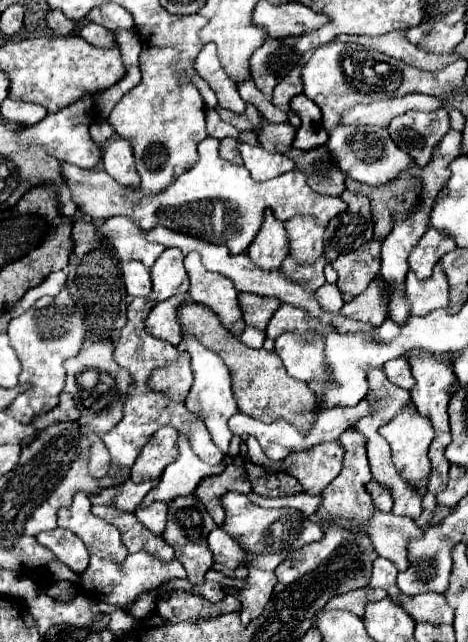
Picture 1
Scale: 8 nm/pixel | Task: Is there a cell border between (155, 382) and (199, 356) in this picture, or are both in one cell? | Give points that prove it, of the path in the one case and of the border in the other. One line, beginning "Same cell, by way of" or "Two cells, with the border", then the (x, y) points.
Two cells, with the border (182, 341), (185, 344), (185, 351), (187, 351), (187, 353), (189, 354), (193, 374), (193, 384), (185, 400)

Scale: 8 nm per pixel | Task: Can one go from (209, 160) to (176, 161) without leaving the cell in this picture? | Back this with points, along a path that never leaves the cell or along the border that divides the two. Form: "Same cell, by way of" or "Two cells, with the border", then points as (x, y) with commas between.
Two cells, with the border (154, 194), (167, 188), (172, 182), (176, 181), (178, 176), (181, 176), (198, 163), (198, 147), (200, 142), (209, 137)

